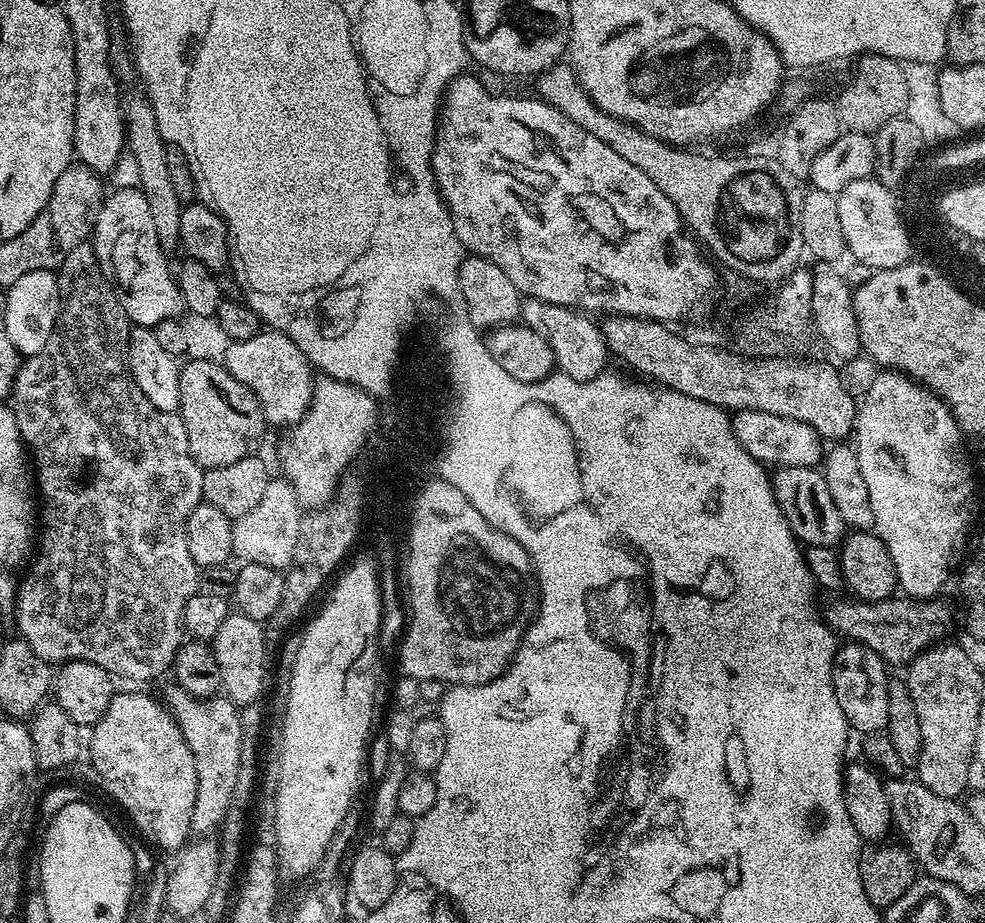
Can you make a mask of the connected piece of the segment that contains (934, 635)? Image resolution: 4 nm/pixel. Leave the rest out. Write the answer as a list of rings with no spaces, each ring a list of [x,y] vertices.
[[[855,598],[848,600],[832,600],[825,608],[822,608],[822,619],[833,632],[852,642],[859,642],[874,650],[883,658],[885,664],[895,666],[907,666],[916,659],[920,653],[933,647],[937,642],[943,641],[952,624],[952,612],[943,604],[943,599],[914,600],[911,598],[893,598],[883,600],[877,604],[866,604]]]

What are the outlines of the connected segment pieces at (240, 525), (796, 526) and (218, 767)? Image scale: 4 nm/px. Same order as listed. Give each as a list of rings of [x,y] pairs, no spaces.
[[[283,478],[269,479],[258,506],[254,506],[250,514],[242,514],[242,518],[238,518],[232,525],[233,557],[245,564],[287,569],[291,559],[294,558],[294,546],[298,540],[301,515],[300,499],[294,494],[290,482]]]
[[[777,467],[772,477],[772,492],[775,500],[787,518],[788,525],[796,539],[807,547],[837,547],[844,539],[848,527],[842,522],[834,502],[831,501],[830,490],[827,489],[823,473],[816,468]]]
[[[169,686],[165,690],[162,700],[178,722],[186,738],[186,744],[194,754],[194,766],[198,774],[198,794],[194,802],[192,832],[215,833],[223,825],[230,806],[230,798],[234,794],[234,782],[238,782],[238,766],[242,750],[241,709],[223,694],[199,700],[186,694],[186,690],[175,686]]]

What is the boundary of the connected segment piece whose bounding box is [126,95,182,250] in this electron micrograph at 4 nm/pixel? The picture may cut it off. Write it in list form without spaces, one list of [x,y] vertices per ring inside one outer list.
[[[143,95],[136,96],[126,104],[126,146],[136,159],[139,169],[139,189],[146,202],[150,202],[150,215],[154,218],[154,230],[158,230],[158,242],[165,250],[175,249],[180,242],[180,210],[178,194],[170,182],[168,165],[169,145],[165,144],[158,130],[158,118],[154,118],[154,106]]]

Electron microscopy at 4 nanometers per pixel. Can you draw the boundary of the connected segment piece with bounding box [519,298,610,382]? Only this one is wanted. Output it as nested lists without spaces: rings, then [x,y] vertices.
[[[528,298],[521,303],[519,319],[527,328],[534,330],[534,334],[542,334],[542,338],[554,352],[556,368],[563,375],[574,378],[578,382],[586,382],[599,376],[609,367],[610,353],[603,333],[597,325],[595,328],[588,321],[591,319],[583,311],[558,306],[554,302],[542,302]]]

